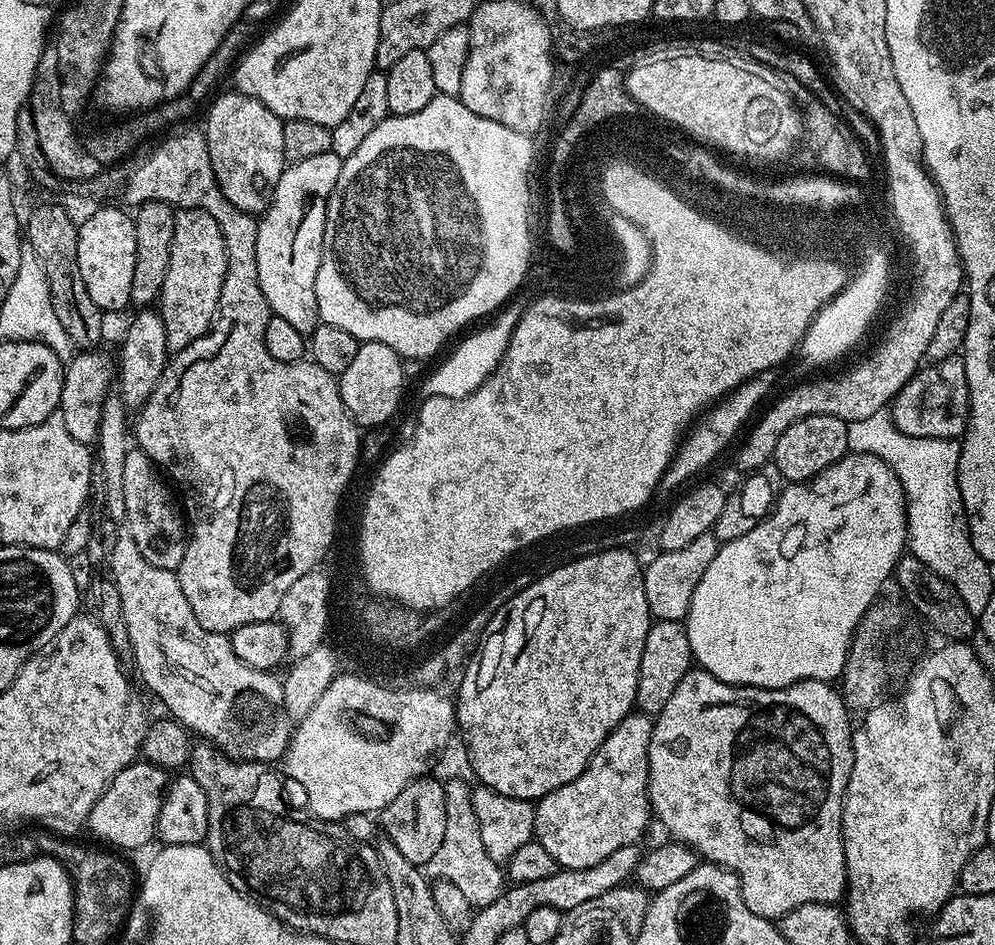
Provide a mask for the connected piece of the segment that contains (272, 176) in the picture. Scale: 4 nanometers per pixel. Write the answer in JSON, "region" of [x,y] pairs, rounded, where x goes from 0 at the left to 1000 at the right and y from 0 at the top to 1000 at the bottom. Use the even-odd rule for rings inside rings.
{"region":[[[230,95],[226,102],[220,102],[208,111],[209,132],[203,135],[215,188],[225,208],[239,222],[264,226],[273,216],[273,206],[287,177],[283,159],[285,128],[267,116],[263,108],[239,96]]]}

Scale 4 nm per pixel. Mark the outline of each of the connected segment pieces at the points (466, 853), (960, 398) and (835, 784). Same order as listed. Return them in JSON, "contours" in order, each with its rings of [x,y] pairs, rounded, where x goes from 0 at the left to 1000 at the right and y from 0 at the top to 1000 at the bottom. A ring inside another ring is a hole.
{"contours":[[[[466,825],[449,826],[446,830],[448,840],[448,887],[440,895],[440,904],[432,908],[428,916],[431,928],[450,930],[464,942],[467,953],[481,963],[492,959],[509,939],[509,927],[504,915],[497,914],[484,895],[484,878],[480,878],[480,866],[474,852],[474,834]]],[[[959,376],[932,387],[922,392],[896,423],[894,439],[898,451],[907,455],[907,459],[915,459],[919,463],[959,466],[968,462],[973,453],[973,417],[969,404],[971,387],[968,380]],[[957,418],[961,418],[958,423]],[[956,428],[957,437],[954,438],[953,446],[945,449],[945,432],[953,432]]],[[[693,709],[677,726],[669,747],[658,754],[651,795],[651,849],[654,858],[667,871],[676,890],[690,893],[701,907],[711,913],[723,914],[740,924],[746,950],[758,967],[780,976],[794,963],[807,957],[840,957],[849,947],[852,926],[848,911],[848,886],[844,883],[848,837],[856,814],[856,776],[858,766],[852,763],[854,750],[848,738],[830,720],[803,720],[789,728],[751,728],[749,724],[731,724],[718,713],[707,709]]]]}

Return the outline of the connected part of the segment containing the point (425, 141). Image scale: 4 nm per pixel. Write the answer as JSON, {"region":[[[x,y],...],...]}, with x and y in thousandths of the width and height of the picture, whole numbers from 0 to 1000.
{"region":[[[439,99],[428,112],[424,112],[424,116],[420,116],[420,121],[408,121],[407,123],[391,122],[390,126],[383,129],[380,133],[376,133],[376,138],[372,138],[372,143],[365,148],[364,154],[360,154],[360,159],[356,159],[356,163],[345,166],[338,200],[334,203],[334,208],[330,211],[330,243],[326,256],[324,277],[320,281],[320,294],[318,295],[318,314],[320,315],[322,339],[332,345],[344,345],[344,349],[356,353],[356,358],[360,361],[375,360],[376,362],[384,362],[388,366],[392,366],[392,370],[399,372],[403,379],[420,379],[429,382],[461,347],[468,346],[473,339],[478,339],[481,334],[488,333],[489,330],[495,329],[494,331],[497,331],[504,324],[511,322],[517,313],[515,308],[526,296],[529,296],[532,291],[532,288],[527,285],[527,271],[533,271],[531,270],[531,250],[527,250],[527,212],[531,212],[531,205],[527,203],[527,178],[534,157],[527,149],[529,143],[529,141],[521,141],[509,132],[503,132],[501,129],[482,124],[470,115],[457,101],[443,99]]]}

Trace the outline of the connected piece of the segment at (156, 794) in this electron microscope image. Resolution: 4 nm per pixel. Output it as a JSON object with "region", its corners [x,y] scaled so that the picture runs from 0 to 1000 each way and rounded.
{"region":[[[134,806],[113,824],[111,832],[101,841],[88,862],[87,875],[101,889],[106,889],[114,898],[141,897],[157,885],[159,857],[165,848],[165,839],[171,829],[166,814],[148,806]]]}

